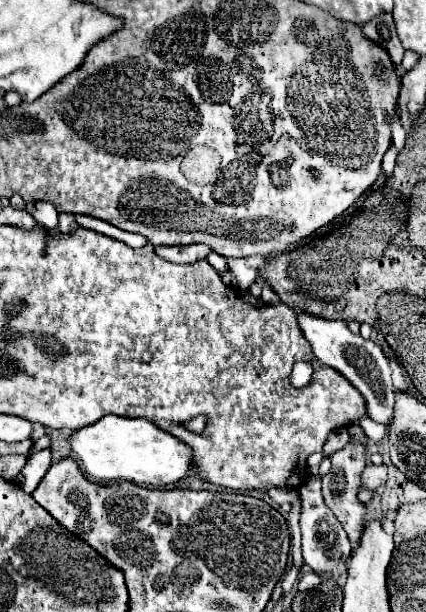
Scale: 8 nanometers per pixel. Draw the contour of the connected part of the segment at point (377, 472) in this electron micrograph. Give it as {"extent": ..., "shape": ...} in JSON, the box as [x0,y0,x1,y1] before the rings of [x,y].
{"extent":[361,464,387,490],"shape":[[[371,464],[363,470],[363,476],[361,476],[361,484],[365,488],[371,488],[371,490],[377,490],[379,486],[383,486],[387,482],[387,464]]]}

